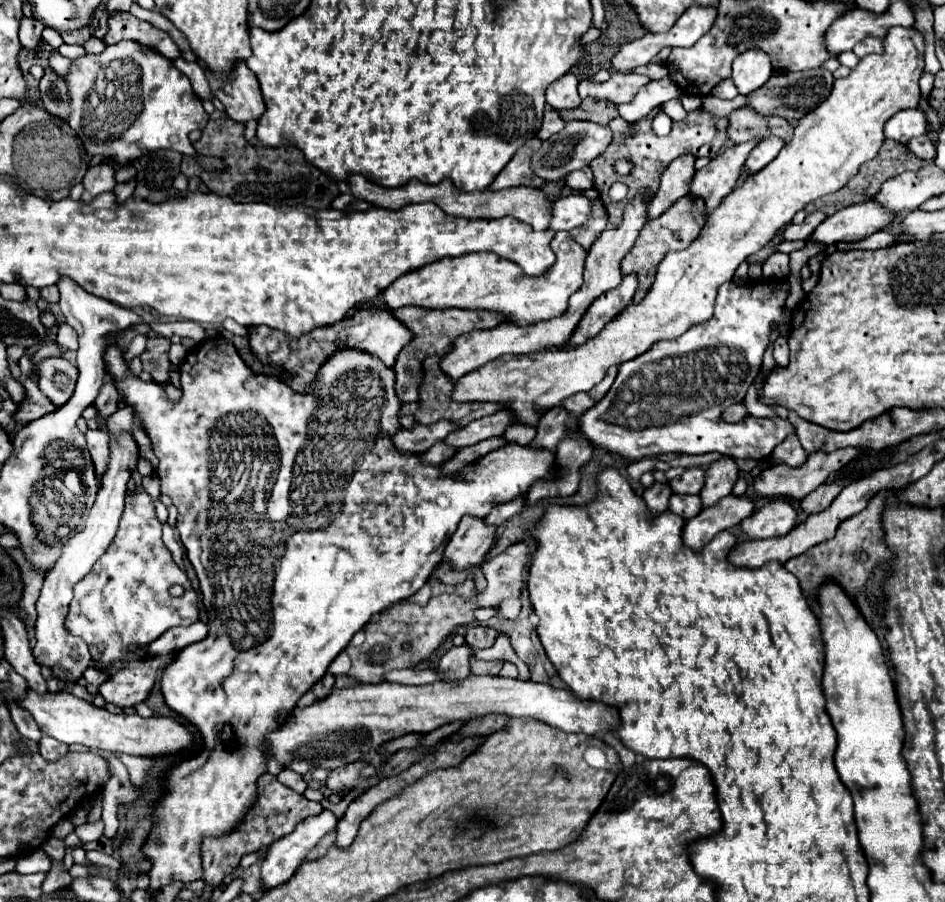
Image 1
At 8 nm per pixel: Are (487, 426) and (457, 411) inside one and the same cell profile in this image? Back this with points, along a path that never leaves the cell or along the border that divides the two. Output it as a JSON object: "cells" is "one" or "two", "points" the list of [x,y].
{"cells":"two","points":[[460,426],[465,426],[465,424],[482,417],[493,415],[504,407]]}

